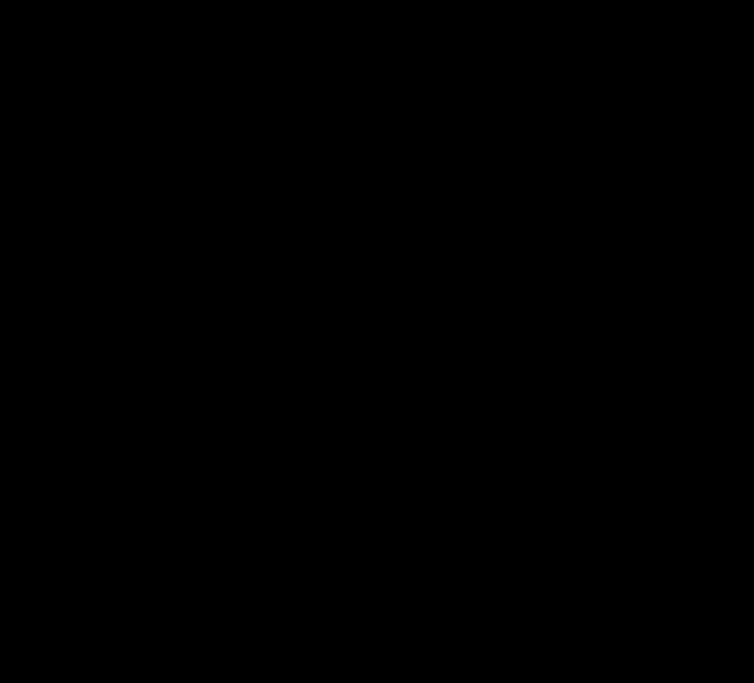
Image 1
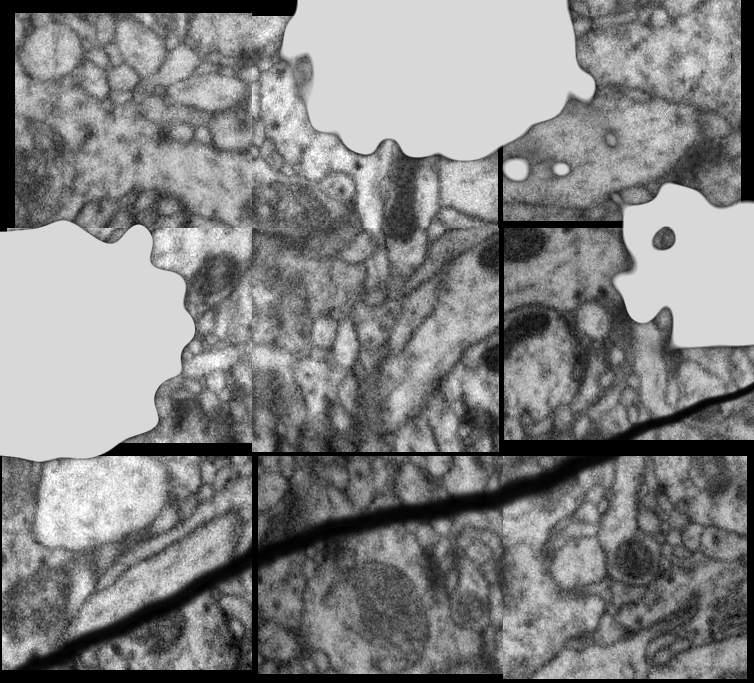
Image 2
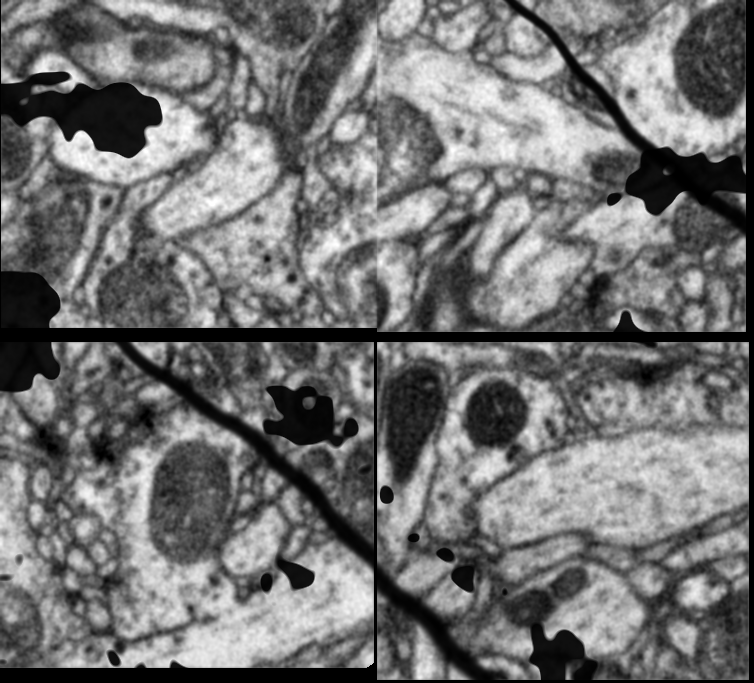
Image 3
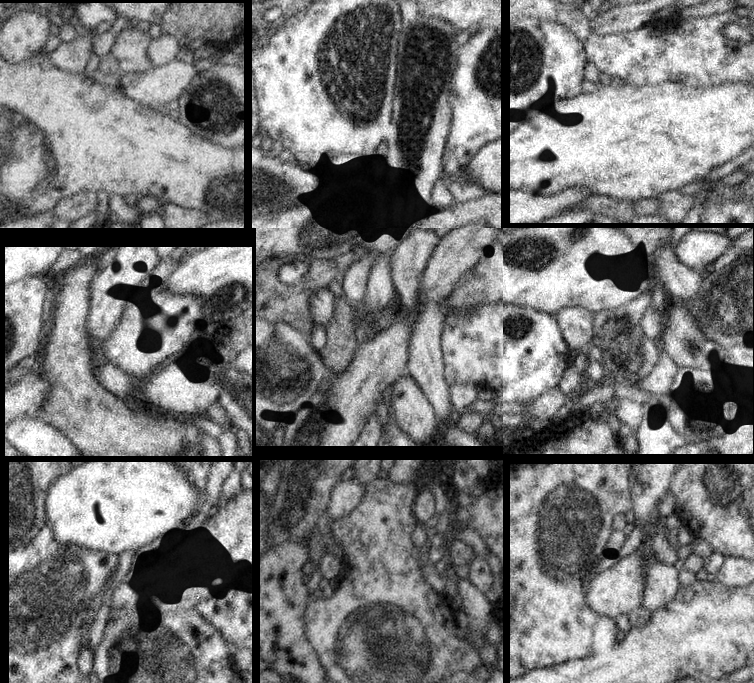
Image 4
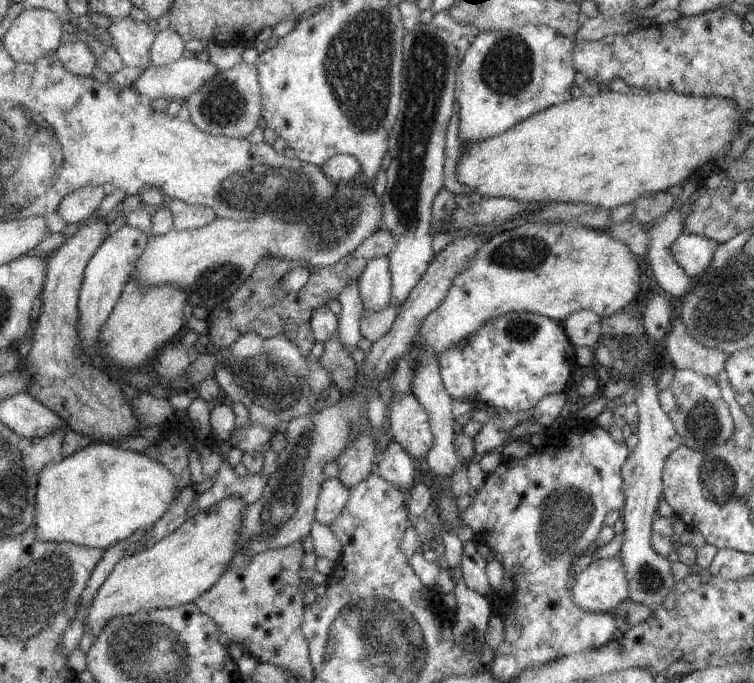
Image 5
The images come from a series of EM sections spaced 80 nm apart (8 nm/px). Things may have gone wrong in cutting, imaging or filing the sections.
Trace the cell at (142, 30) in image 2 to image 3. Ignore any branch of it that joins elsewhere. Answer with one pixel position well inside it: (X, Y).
(521, 31)

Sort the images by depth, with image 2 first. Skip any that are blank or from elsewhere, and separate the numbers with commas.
2, 5, 4, 3

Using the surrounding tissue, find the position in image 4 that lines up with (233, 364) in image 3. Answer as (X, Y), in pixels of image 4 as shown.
(626, 363)

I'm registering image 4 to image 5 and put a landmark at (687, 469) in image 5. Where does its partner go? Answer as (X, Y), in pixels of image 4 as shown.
(694, 477)

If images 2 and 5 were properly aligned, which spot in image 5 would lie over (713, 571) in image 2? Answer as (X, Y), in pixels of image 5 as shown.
(727, 592)

